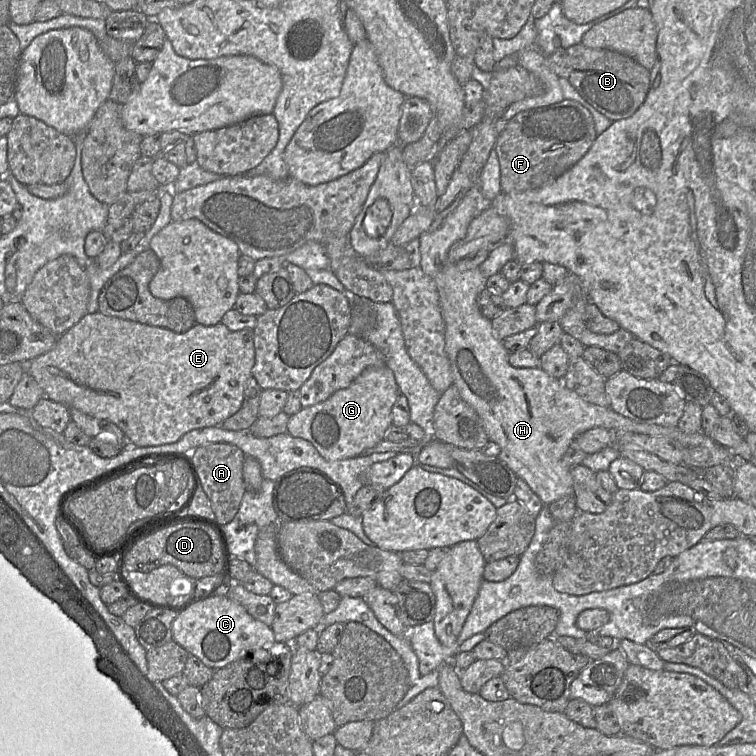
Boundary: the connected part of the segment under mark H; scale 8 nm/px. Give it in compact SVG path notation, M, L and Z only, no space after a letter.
M478 184L474 185L463 197L459 205L443 220L439 228L426 232L419 237L422 271L436 283L442 317L445 323L445 351L450 362L453 384L457 387L462 399L472 407L480 417L489 441L500 447L499 459L503 461L518 477L524 480L531 490L540 498L543 505L574 494L573 479L570 468L564 464L562 458L571 443L582 433L603 427L611 432L623 431L644 434L655 437L667 437L680 443L684 448L697 446L711 446L717 443L702 433L684 433L678 427L666 427L654 424L635 422L614 411L584 401L574 391L568 389L561 379L557 379L542 368L516 368L509 363L510 352L504 347L492 328L491 320L485 318L478 307L478 295L486 288L487 278L479 268L459 268L458 262L448 262L450 247L463 239L474 218L479 216L490 206L481 192Z

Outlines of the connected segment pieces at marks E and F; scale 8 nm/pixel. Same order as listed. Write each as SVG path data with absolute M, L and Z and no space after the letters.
M97 313L86 314L71 329L58 337L57 343L49 352L27 362L22 362L23 373L32 376L44 391L48 399L64 404L68 408L78 409L98 419L110 421L117 425L125 434L129 444L138 447L160 446L178 441L184 434L194 429L221 426L222 422L235 414L242 406L244 390L248 380L253 377L255 364L253 329L231 331L221 322L214 326L204 326L196 323L184 333L149 326L134 321L124 320Z
M564 99L549 106L519 112L506 124L494 146L500 164L501 192L516 194L553 183L588 152L596 137L593 116L575 100Z

